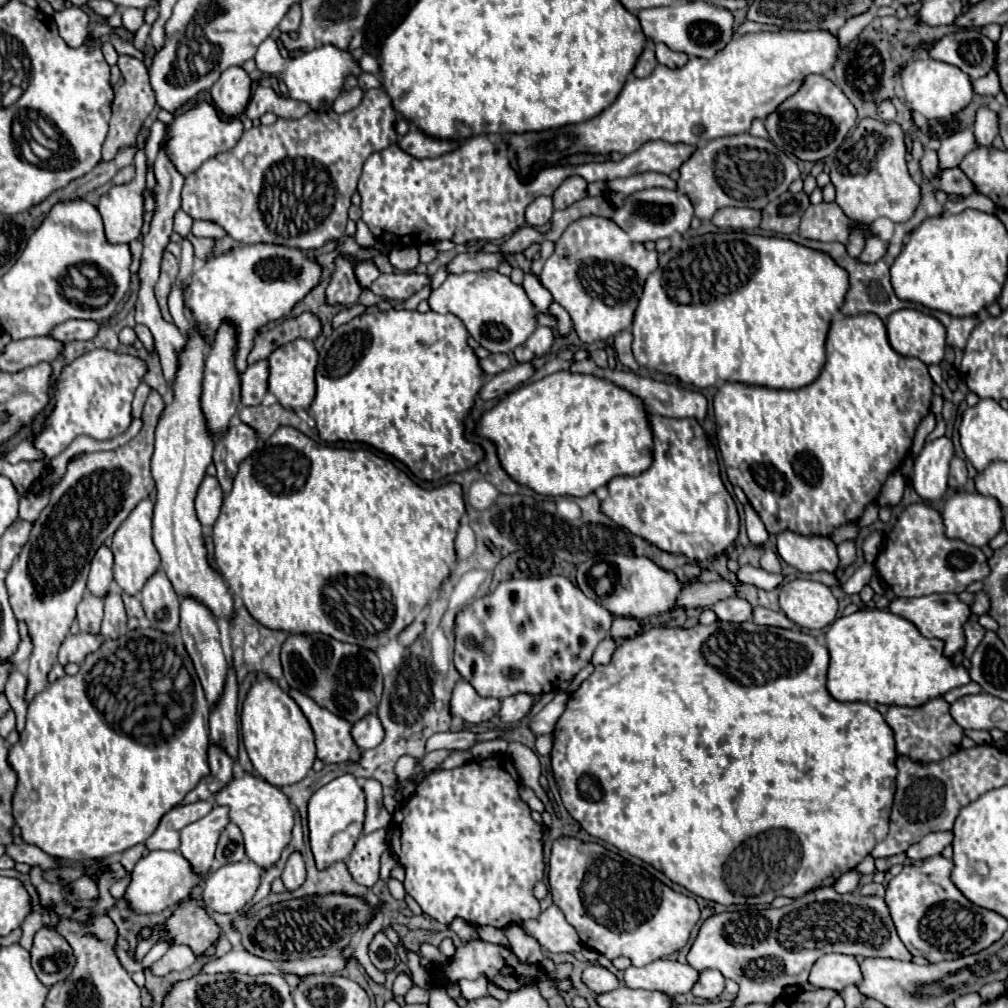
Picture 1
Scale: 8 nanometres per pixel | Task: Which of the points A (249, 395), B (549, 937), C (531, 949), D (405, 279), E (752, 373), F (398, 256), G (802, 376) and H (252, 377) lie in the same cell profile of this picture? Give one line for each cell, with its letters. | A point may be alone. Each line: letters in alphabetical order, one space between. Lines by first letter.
A H
B
C
D
E G
F

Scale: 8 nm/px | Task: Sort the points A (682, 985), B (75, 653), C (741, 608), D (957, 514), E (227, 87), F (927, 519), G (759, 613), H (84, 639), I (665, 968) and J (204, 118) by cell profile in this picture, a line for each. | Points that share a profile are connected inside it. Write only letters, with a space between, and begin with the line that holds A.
A I
B H
C
D
E
F
G
J

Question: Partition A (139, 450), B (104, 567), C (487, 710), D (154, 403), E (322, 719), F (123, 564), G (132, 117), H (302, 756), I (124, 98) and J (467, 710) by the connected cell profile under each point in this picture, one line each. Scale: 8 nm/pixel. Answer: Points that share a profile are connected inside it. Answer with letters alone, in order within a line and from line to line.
A D
B
C J
E
F
G I
H

